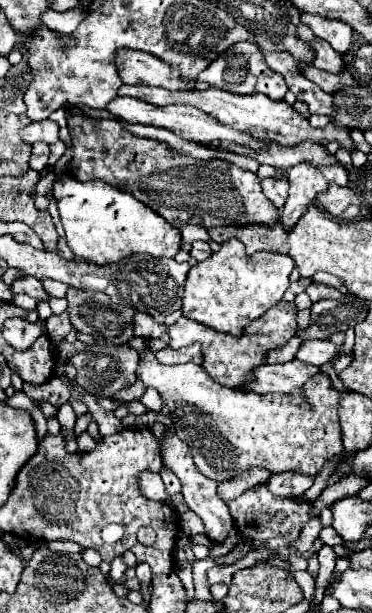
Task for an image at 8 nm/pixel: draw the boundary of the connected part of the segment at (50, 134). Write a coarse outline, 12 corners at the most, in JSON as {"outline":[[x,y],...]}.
{"outline":[[45,119],[19,131],[25,143],[59,139],[59,125]]}

